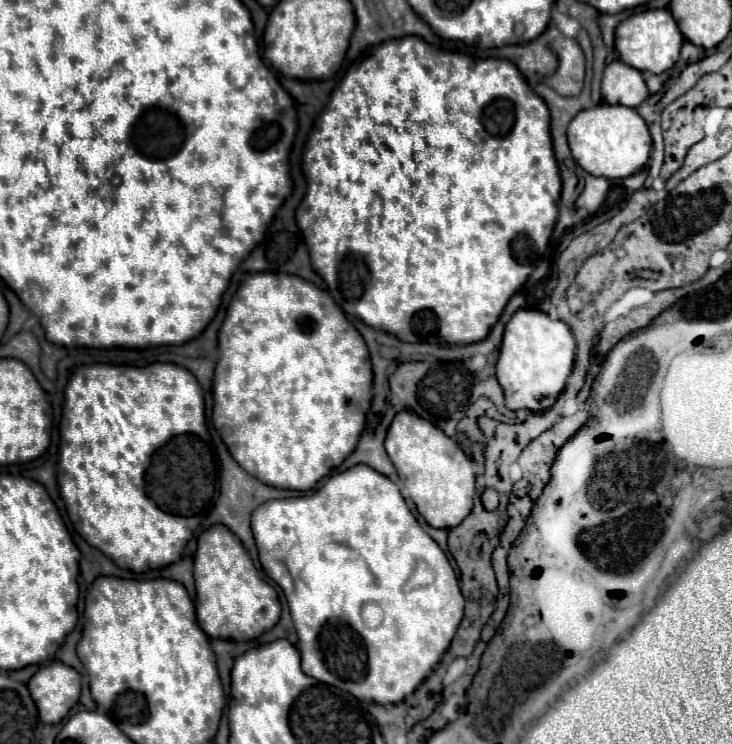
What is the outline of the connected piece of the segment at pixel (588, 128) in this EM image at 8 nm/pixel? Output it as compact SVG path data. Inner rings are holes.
M598 104L594 108L582 110L574 116L568 126L568 144L574 160L592 176L602 178L626 178L644 168L650 156L652 138L646 122L634 108Z

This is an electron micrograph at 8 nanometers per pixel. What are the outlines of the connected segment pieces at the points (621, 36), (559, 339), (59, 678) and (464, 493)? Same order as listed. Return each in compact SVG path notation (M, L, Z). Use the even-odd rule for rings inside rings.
M666 8L644 10L638 14L632 14L616 28L616 52L620 60L640 72L662 74L670 70L680 58L682 42L684 42L684 36Z
M518 310L504 330L496 376L504 390L504 402L510 410L526 408L530 412L546 412L552 408L566 386L572 372L576 342L566 322L552 320L538 310Z
M51 661L41 665L30 678L28 690L32 692L40 720L46 724L58 724L80 698L80 676L74 668Z
M408 410L398 412L388 428L386 452L398 470L406 494L432 528L454 528L470 514L472 496L476 492L472 462L458 450L456 442L432 422L418 418Z

